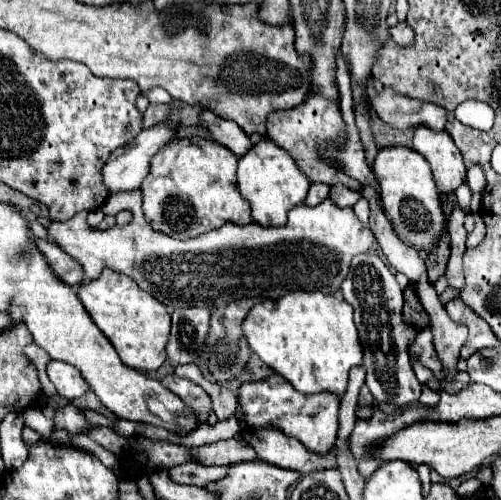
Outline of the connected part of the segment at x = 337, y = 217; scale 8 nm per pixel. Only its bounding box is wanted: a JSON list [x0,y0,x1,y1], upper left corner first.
[46,190,374,308]

